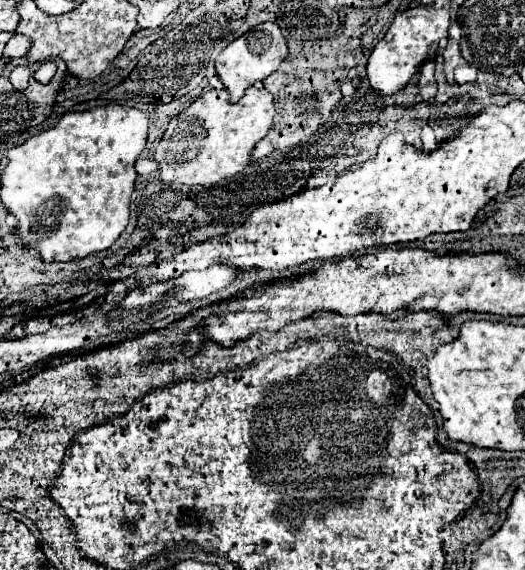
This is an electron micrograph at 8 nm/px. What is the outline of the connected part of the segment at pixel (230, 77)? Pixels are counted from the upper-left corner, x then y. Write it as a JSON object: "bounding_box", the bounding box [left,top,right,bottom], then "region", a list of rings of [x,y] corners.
{"bounding_box":[216,22,288,102],"region":[[[262,22],[256,28],[242,34],[232,44],[228,44],[216,58],[216,74],[230,92],[230,102],[238,102],[252,84],[262,82],[274,70],[278,70],[280,62],[286,56],[288,56],[288,44],[276,22]]]}

